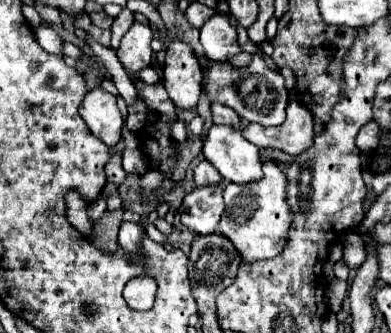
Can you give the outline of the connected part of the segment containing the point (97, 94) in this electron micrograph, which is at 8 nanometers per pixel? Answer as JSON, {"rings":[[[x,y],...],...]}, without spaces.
{"rings":[[[99,86],[89,90],[79,106],[79,114],[89,130],[107,146],[115,146],[121,140],[123,120],[113,94],[105,92]]]}

